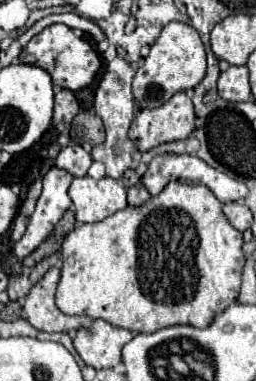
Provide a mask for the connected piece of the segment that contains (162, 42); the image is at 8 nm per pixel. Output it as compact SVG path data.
M172 21L162 29L160 37L150 47L150 53L144 59L142 67L134 75L132 81L134 99L140 103L142 109L160 107L174 93L196 87L204 79L204 75L206 75L206 53L198 31L186 23Z

